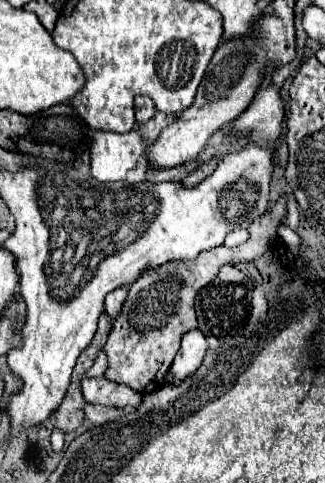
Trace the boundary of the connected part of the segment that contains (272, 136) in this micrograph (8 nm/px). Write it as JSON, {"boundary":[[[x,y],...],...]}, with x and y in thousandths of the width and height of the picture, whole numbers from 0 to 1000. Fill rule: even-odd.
{"boundary":[[[812,174],[812,186],[794,182],[763,228],[732,248],[720,248],[714,277],[763,269],[775,294],[794,298],[843,294],[849,306],[862,290],[868,244],[874,244],[874,211],[862,203],[862,190],[837,174]]]}

